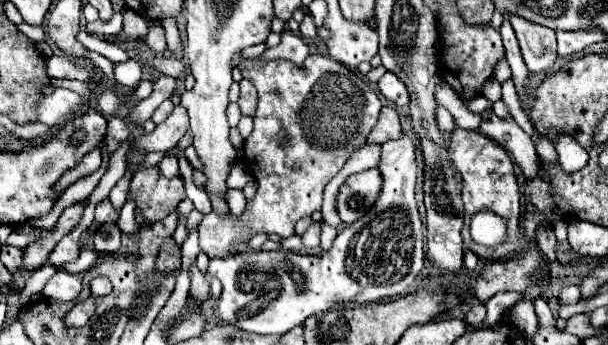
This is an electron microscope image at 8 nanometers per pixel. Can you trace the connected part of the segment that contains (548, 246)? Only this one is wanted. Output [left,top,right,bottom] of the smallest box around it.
[536,226,556,262]

